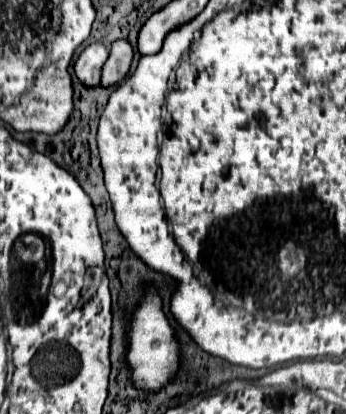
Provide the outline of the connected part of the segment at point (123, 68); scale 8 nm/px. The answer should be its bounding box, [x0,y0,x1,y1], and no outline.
[101,39,133,87]

